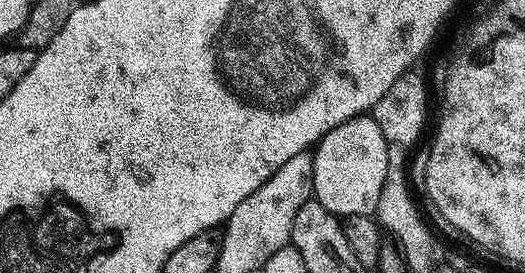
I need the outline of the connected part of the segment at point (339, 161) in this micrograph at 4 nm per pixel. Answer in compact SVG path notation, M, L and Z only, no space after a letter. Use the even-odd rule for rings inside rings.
M372 115L353 117L327 132L313 150L312 186L314 201L340 218L374 215L387 176L387 152L390 143Z

